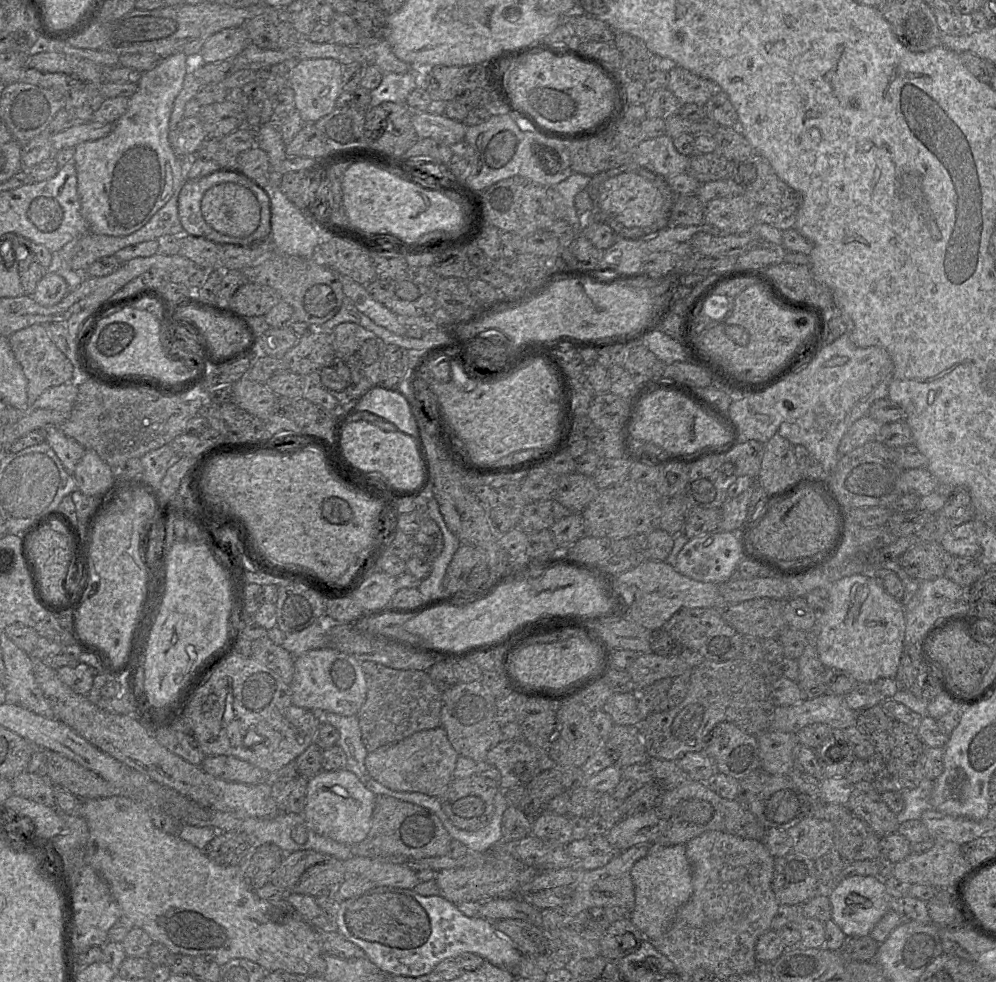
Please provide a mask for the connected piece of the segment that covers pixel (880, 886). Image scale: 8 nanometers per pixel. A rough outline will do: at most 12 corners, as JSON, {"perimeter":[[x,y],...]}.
{"perimeter":[[841,878],[831,920],[847,937],[870,935],[892,909],[883,878]]}

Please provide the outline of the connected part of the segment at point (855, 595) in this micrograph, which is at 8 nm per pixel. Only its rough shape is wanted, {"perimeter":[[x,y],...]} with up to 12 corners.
{"perimeter":[[870,575],[831,584],[819,658],[858,683],[896,677],[904,605]]}

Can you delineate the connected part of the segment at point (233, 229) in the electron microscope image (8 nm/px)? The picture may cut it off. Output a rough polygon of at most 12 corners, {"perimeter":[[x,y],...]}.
{"perimeter":[[230,182],[204,193],[215,231],[251,236],[261,220],[254,193]]}

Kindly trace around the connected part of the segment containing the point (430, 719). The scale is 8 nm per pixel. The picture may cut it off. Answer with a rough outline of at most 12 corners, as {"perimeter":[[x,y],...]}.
{"perimeter":[[364,661],[368,752],[441,726],[428,671]]}

